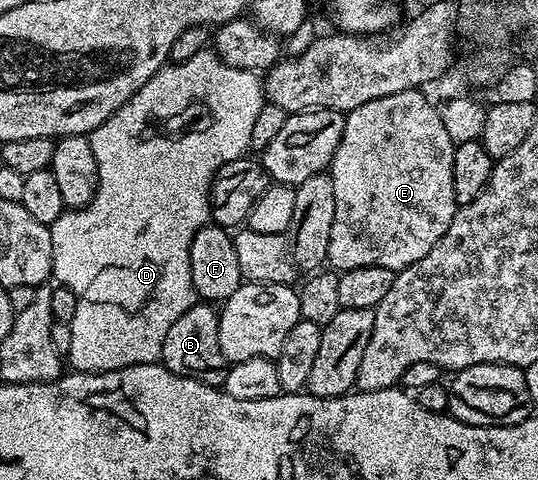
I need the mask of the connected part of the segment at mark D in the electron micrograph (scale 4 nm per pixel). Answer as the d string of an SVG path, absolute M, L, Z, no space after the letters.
M212 51L191 55L184 63L166 64L162 72L156 73L119 111L115 111L99 127L88 134L91 151L95 151L97 164L97 190L87 207L70 209L59 215L55 223L49 226L51 235L51 255L53 256L53 277L62 285L66 285L77 296L75 315L67 324L71 327L71 351L67 358L70 370L79 373L106 373L112 369L126 369L132 365L152 365L160 362L163 351L163 339L167 331L171 331L171 323L183 315L195 304L195 294L191 283L191 259L189 248L191 239L205 225L210 224L209 188L213 186L213 176L227 163L246 156L250 152L251 130L255 127L255 119L259 111L267 103L263 81L257 73L243 71L239 67L224 65L221 58Z

